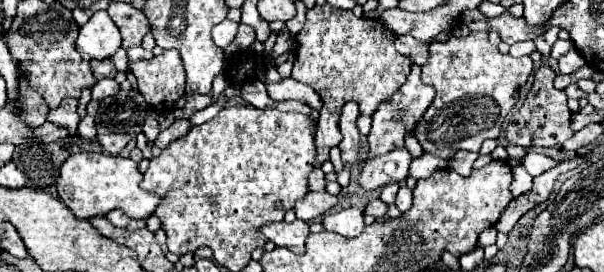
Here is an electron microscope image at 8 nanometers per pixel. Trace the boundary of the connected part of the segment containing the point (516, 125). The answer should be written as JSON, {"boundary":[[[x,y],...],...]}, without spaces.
{"boundary":[[[552,27],[548,29],[544,35],[540,35],[538,39],[534,40],[536,50],[542,53],[542,67],[534,73],[534,83],[532,89],[528,91],[526,101],[522,103],[520,109],[516,109],[508,121],[506,127],[506,139],[514,145],[522,145],[522,147],[556,147],[562,145],[566,139],[570,139],[574,135],[574,131],[570,129],[570,109],[566,105],[566,93],[554,89],[554,79],[556,73],[554,69],[548,65],[548,58],[553,44],[558,37],[560,29]]]}

